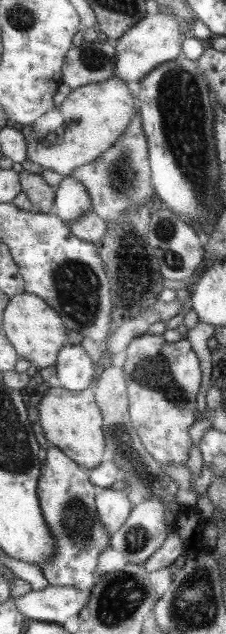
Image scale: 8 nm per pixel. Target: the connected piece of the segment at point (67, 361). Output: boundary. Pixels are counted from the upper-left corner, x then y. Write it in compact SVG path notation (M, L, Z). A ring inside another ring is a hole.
M70 344L60 351L54 382L57 386L78 392L91 385L95 372L96 366L82 344Z

